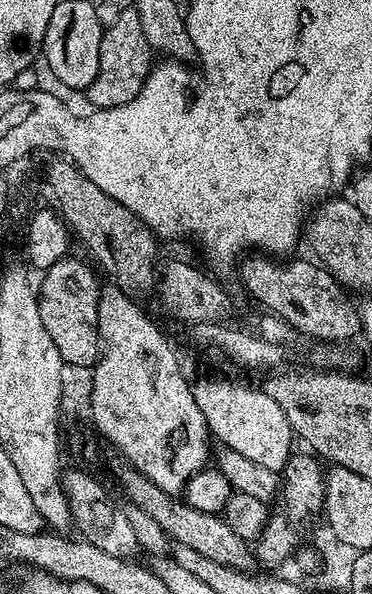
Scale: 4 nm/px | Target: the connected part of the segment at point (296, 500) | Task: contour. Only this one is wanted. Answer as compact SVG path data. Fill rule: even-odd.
M290 454L283 472L283 482L279 487L279 500L285 505L285 515L270 514L269 520L261 531L261 536L255 540L255 559L258 564L266 563L266 568L273 569L276 563L285 563L294 558L301 535L295 528L289 527L289 519L307 519L317 511L322 510L325 501L325 476L321 469L322 460L316 454L305 455ZM289 518L289 519L288 519ZM298 542L298 543L297 543Z

